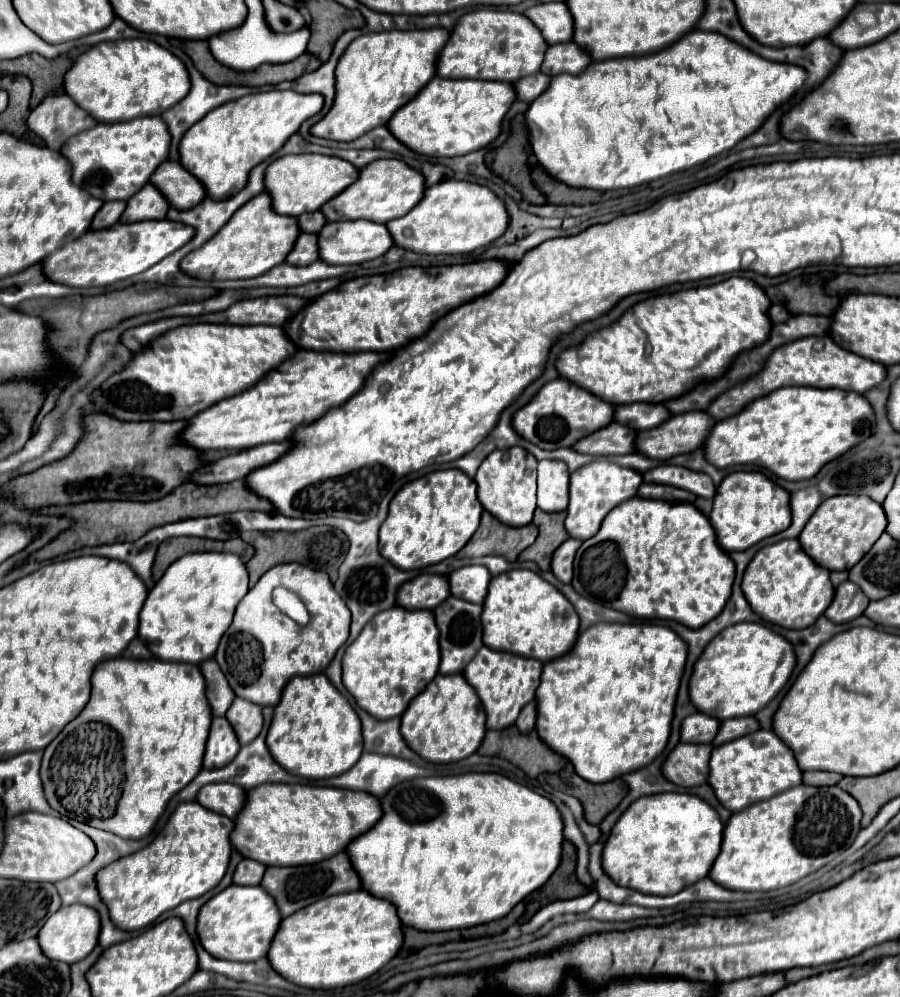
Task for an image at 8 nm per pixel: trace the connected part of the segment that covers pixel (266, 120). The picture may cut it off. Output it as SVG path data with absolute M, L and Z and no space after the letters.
M271 90L249 94L227 102L211 114L205 114L199 124L191 126L179 142L179 162L207 186L207 198L223 200L235 196L245 184L253 166L277 152L283 142L295 134L307 118L323 108L323 96L299 94L293 90Z

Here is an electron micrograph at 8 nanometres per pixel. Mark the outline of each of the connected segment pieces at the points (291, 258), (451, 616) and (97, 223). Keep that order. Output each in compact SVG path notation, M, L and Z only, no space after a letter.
M299 234L299 242L295 242L295 250L291 250L291 254L287 254L287 264L293 266L307 266L311 262L315 262L317 256L317 246L315 246L317 238L315 234Z
M449 596L447 602L441 602L433 610L433 614L435 614L435 622L437 622L439 632L441 632L441 638L439 638L439 644L441 644L439 674L459 674L465 670L467 662L483 646L483 642L481 642L481 634L483 634L481 606L467 602L467 600L461 600L461 598L455 598L455 596Z
M105 202L99 210L99 214L95 214L91 228L101 230L107 226L113 226L119 220L119 216L123 214L123 210L125 210L125 202Z

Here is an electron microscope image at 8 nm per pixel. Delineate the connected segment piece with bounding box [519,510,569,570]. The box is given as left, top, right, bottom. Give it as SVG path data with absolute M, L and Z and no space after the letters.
M543 510L535 512L533 524L539 524L539 536L537 540L519 556L519 560L533 560L539 564L541 570L551 568L551 556L553 552L569 538L565 526L565 512L547 514Z

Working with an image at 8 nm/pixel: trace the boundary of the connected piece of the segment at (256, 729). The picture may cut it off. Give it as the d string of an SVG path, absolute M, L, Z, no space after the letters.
M239 696L233 700L233 704L227 710L227 716L225 718L231 722L237 738L239 738L239 742L243 746L247 742L255 740L257 734L261 732L261 726L263 726L261 708L255 706L253 702L247 702L247 700L239 698Z

